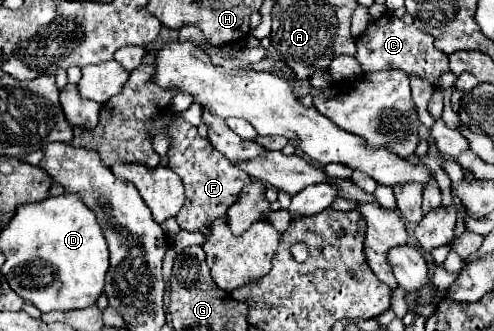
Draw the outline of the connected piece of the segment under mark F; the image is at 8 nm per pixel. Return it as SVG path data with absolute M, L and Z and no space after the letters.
M182 116L170 118L166 136L170 140L168 168L174 170L182 178L184 188L186 188L186 202L184 202L182 210L178 212L176 220L182 230L210 234L212 222L226 214L226 210L230 208L230 204L234 202L238 192L246 184L250 184L252 178L244 170L226 162L226 158L222 158L222 154L218 154L218 150L214 150L214 146L210 146L210 142L206 138L200 138L196 128L192 124L188 124Z

